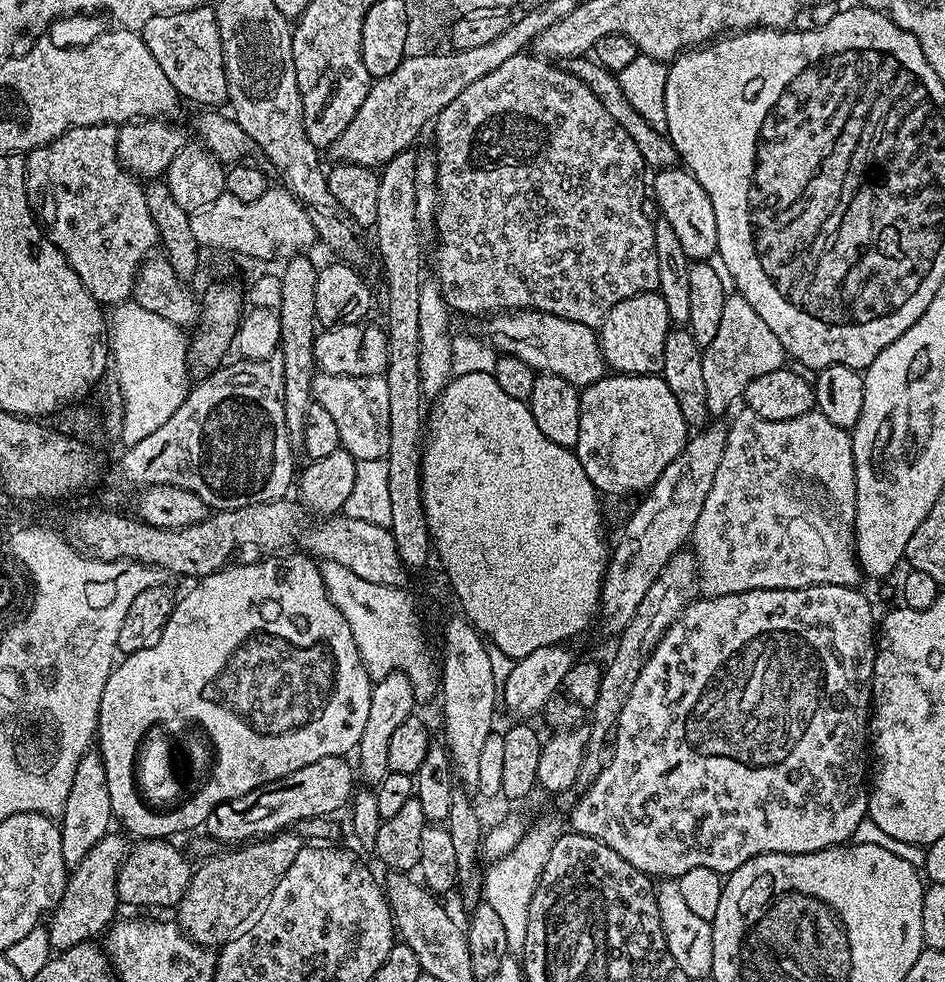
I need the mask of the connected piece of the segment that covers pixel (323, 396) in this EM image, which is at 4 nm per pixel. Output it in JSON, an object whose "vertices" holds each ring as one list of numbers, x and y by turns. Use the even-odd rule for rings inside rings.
{"vertices":[[320,372,312,378,312,394,322,410,330,410,330,418,334,418,334,426,338,426,340,447,354,459,382,460,387,457,390,442,390,397,383,376,331,376,328,372]]}

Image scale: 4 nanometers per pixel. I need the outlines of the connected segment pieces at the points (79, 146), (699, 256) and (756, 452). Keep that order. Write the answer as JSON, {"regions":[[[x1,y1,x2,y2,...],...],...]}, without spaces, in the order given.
{"regions":[[[95,124,94,126,82,126,81,128,70,128,62,133,58,138,54,138,49,144,44,144,41,148,33,148,26,156,26,167,28,170,28,202,32,205,32,211,38,217,48,239,62,250,66,262,82,278,82,286,86,286,88,293,102,306,115,306,125,303,132,295,132,287,136,281,136,275,141,264,153,255,154,249,160,243,160,235,154,226,154,218,150,214,150,206,146,202,144,184,137,177,133,176,127,168,121,164,116,149,116,134,118,128,114,124]],[[669,166,659,169,653,176,656,177,653,180,651,177,650,180,650,196,656,203,659,215,664,216,666,222,670,222,670,227,674,230,679,244,682,245,682,250,686,250,689,261,711,261,717,255,718,222,714,219,714,206,706,194,706,190,702,190,702,186,693,178,691,172,680,166]],[[740,410,728,424,726,450,722,454,718,471,714,473,710,494,706,494,706,502,702,502,702,514,698,514,698,522,690,537,690,553,695,560,698,592,701,597,738,594,759,588,809,588,819,584,851,588,859,585,862,573,860,561,856,559,856,467,849,429,834,426,830,418,815,410,798,418,785,420,767,420,753,412]]]}

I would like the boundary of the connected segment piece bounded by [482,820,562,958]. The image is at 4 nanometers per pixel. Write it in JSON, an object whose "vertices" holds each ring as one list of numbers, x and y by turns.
{"vertices":[[544,820,525,831,524,837,499,860,489,863,488,873,482,876,482,900,498,914,502,927,506,930,506,942,511,955,523,957,526,946,526,926,530,922,530,902,534,898,534,890,546,866,546,858,550,858,550,850,554,850,556,837,561,835,559,828,552,820]]}

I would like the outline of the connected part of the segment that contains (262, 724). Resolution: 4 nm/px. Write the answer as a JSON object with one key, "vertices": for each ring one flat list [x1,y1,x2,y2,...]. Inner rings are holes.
{"vertices":[[277,554,267,558,257,559,257,564,244,564,241,568,232,568,233,566,225,566,219,572,211,572,208,576,199,577,198,582,184,597,175,601,174,607,170,615,163,621,164,629,162,630,162,638,158,638,158,646,149,646,147,650,138,650,134,654,124,656,113,667,110,678,106,682,106,690,102,690,102,706,100,707,100,717,98,718,98,726,96,727,96,740,98,741,98,751,102,762,106,766,106,786,110,790,110,806,112,807,113,817,123,818,134,806,134,793,132,791,132,775,128,770,129,752,127,744,130,738,139,739,140,732,144,732,144,728,148,728,148,724,152,724,152,720,172,720,172,716,184,716,184,720,200,720,200,724,204,724,204,728,208,728,208,732,212,732,212,740,216,740,216,744,220,744,220,768,216,768,216,776,212,776,212,784,208,784,208,796,204,796,210,804,215,808,222,802,238,798,242,794,254,791,262,784,268,784,271,780,281,780,282,777,288,776,294,770,298,770,302,766,310,766,310,762,318,762,318,758,330,758,331,756,347,757,348,751,359,749,360,739,362,738,362,730,366,727,366,718,370,715,370,696,372,694,373,679,368,675,364,668,363,662,358,654,358,646,354,642,354,634,350,634,350,626,346,622,346,618,342,618,340,608,334,606,334,602,328,596,328,592,324,589,324,579,320,573,320,564,317,563,311,555,303,554,304,556,288,556,292,554]]}

